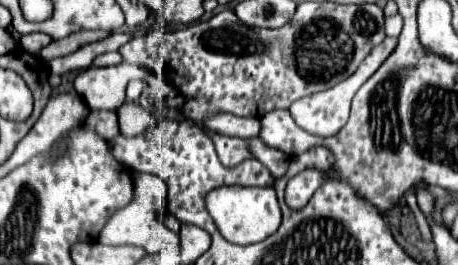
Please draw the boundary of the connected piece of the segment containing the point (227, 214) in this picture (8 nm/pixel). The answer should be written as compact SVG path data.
M219 186L205 196L205 208L213 218L217 230L233 244L255 244L271 236L281 224L281 210L275 188L247 188L247 186Z

